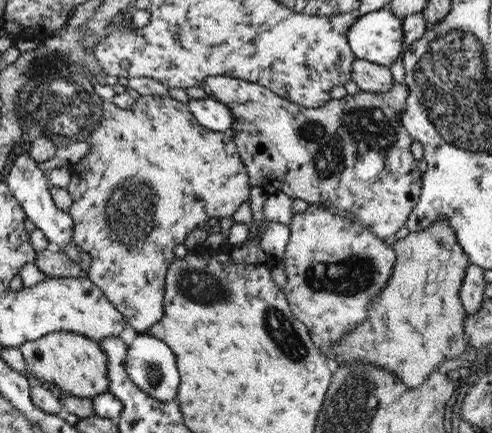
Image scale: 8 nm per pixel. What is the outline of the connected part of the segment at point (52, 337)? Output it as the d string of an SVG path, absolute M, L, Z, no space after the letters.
M48 332L37 340L31 340L18 346L26 364L23 376L31 382L47 383L49 390L57 387L64 393L79 398L93 398L105 393L106 358L97 342L74 332Z

